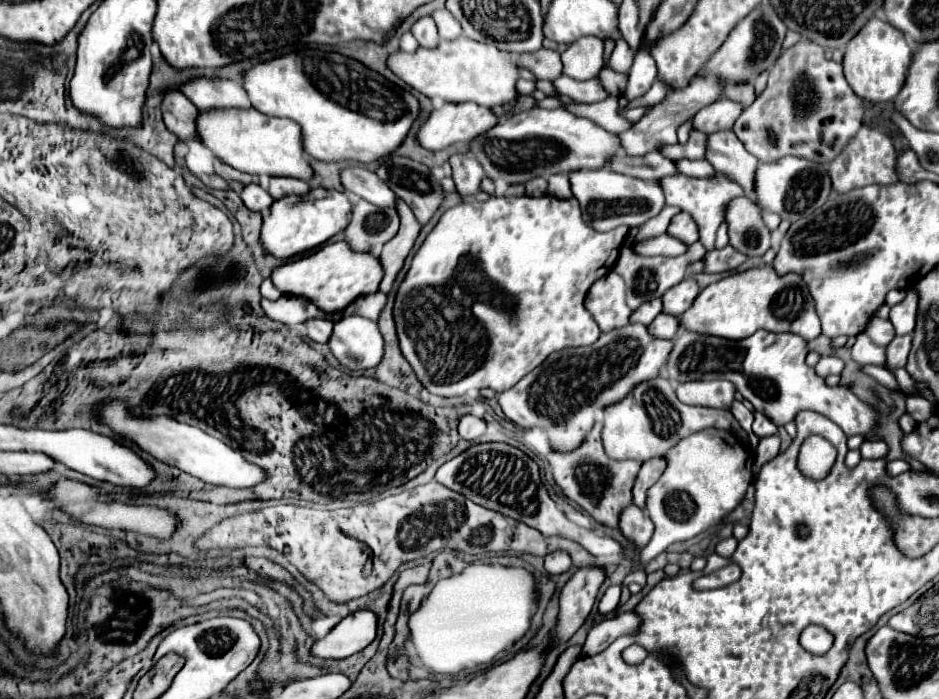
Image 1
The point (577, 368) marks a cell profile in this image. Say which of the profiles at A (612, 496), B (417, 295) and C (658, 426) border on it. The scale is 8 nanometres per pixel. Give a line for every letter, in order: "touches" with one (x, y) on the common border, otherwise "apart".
A: touches (577, 445)
B: touches (545, 359)
C: touches (633, 388)

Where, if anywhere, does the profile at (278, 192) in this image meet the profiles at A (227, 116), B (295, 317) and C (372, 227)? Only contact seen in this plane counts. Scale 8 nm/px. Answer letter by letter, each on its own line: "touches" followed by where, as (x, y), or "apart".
A: touches (289, 176)
B: apart
C: apart

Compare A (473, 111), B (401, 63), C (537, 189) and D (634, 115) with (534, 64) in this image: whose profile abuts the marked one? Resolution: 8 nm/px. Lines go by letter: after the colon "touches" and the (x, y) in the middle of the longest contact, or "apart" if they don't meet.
A: apart
B: touches (516, 63)
C: apart
D: apart

